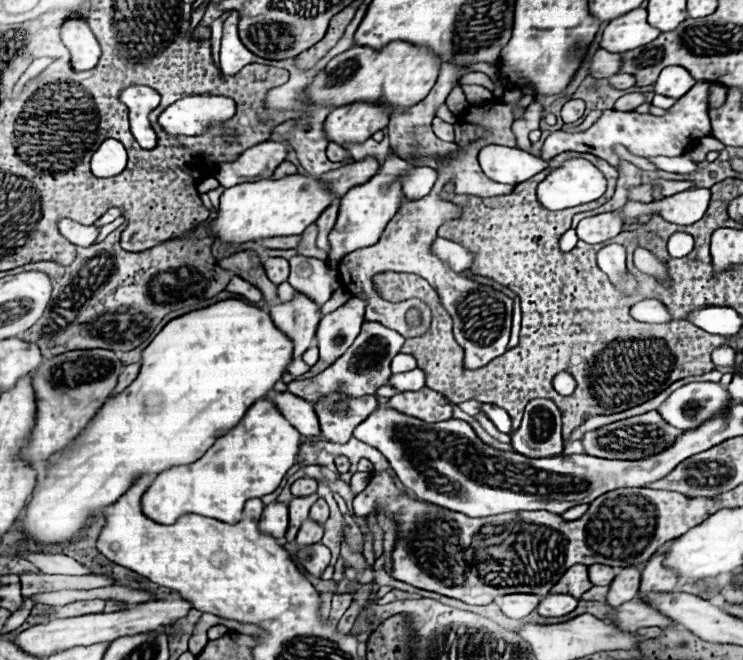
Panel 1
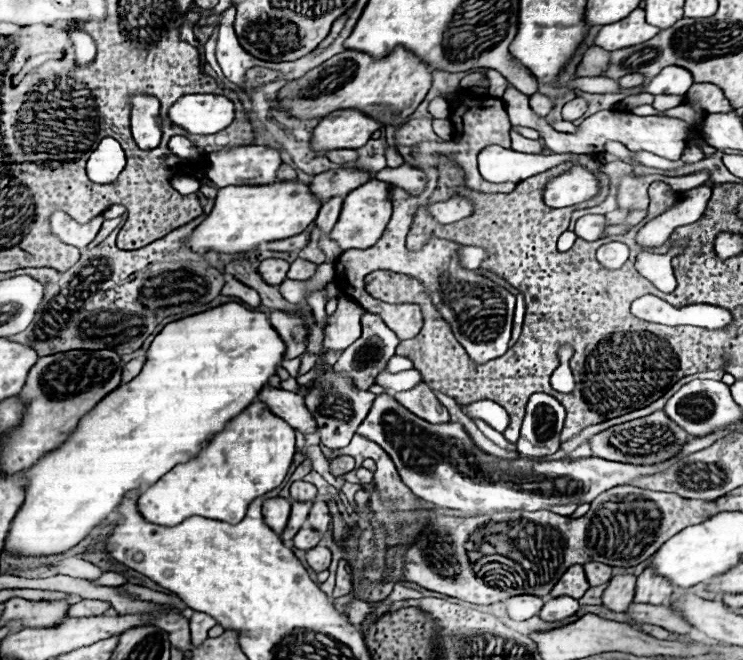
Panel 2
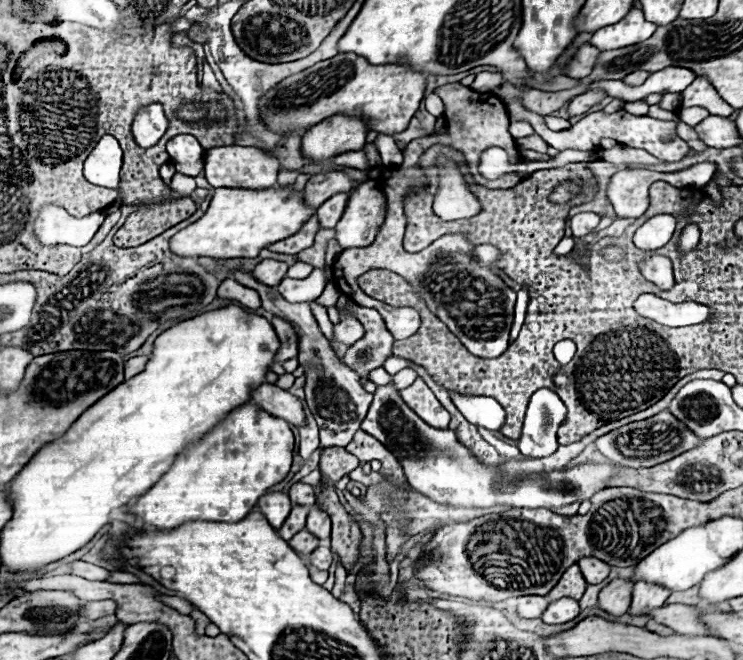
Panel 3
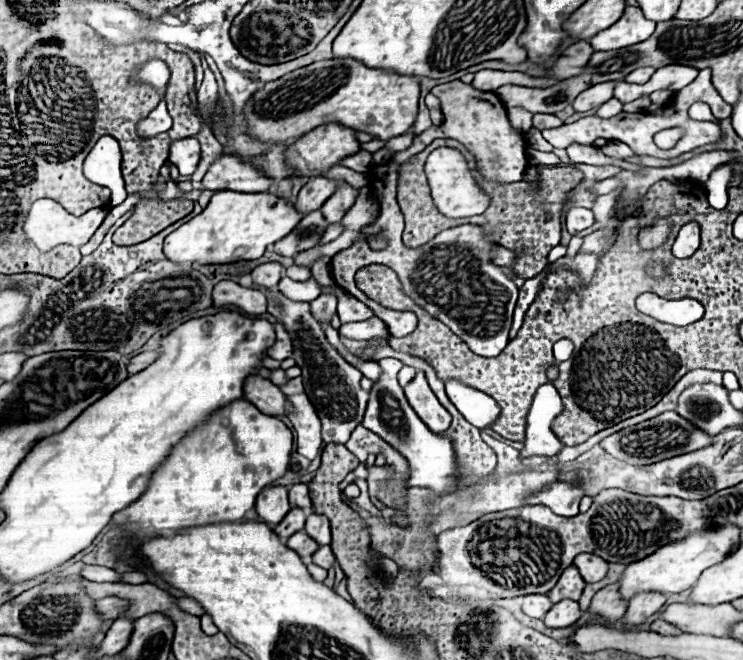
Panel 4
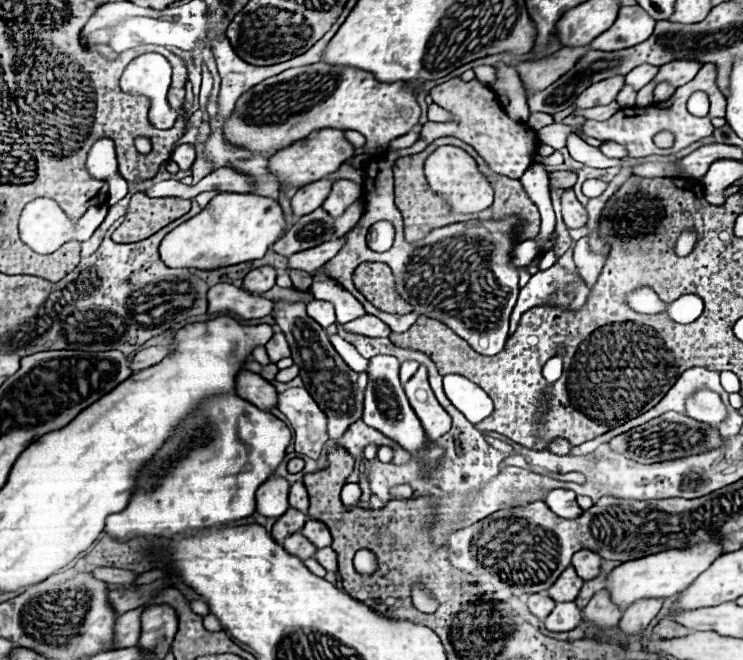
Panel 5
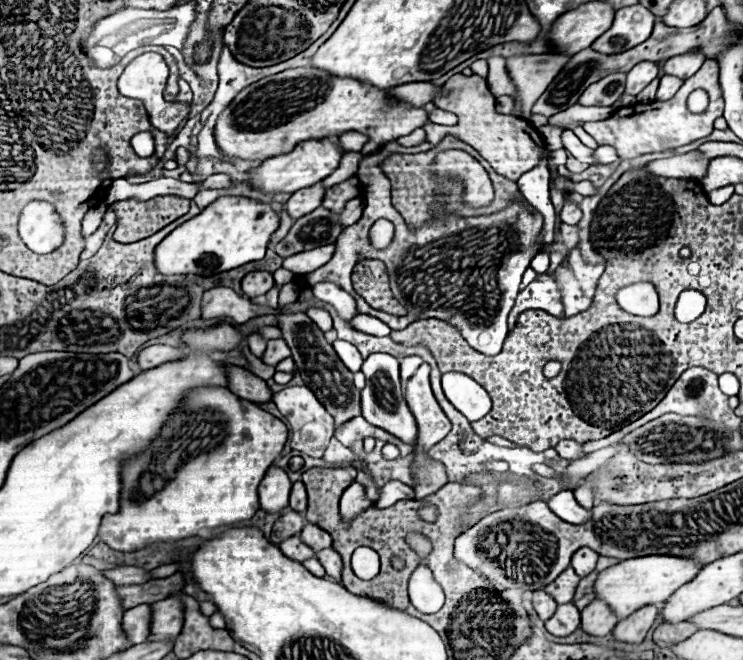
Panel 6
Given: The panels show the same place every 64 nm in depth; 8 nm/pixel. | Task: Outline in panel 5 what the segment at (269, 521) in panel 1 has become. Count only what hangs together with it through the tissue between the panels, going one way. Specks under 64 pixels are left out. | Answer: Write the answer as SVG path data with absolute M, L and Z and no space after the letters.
M272 474L256 492L258 512L266 518L280 518L288 510L288 490L288 480Z

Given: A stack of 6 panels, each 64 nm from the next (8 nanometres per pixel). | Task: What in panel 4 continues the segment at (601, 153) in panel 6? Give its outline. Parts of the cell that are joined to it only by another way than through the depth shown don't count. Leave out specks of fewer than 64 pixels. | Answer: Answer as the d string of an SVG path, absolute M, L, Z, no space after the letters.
M610 142L606 146L602 146L602 152L610 158L618 158L618 160L628 160L632 158L632 150L626 146L626 144L620 144L620 142Z

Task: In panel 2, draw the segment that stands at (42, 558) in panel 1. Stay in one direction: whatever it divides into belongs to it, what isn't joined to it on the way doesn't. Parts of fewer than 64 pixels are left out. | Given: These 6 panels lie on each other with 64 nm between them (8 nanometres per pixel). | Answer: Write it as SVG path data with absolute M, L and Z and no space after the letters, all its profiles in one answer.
M66 558L66 560L60 560L54 564L58 568L60 574L66 574L66 576L74 576L74 578L86 578L86 580L96 580L102 576L102 570L86 560L80 560L80 558Z

